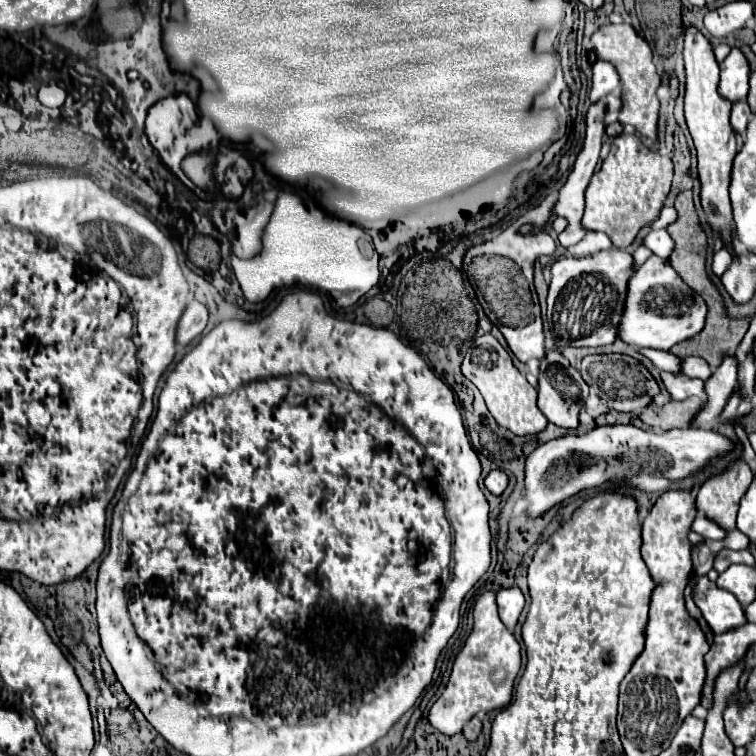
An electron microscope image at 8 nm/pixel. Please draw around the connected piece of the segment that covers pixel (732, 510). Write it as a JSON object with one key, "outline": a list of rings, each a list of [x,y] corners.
{"outline":[[[740,459],[728,471],[708,479],[696,495],[696,509],[724,531],[736,527],[736,513],[746,487],[752,483],[750,467]]]}

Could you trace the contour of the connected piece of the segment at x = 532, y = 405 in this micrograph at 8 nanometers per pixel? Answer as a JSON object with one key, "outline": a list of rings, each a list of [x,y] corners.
{"outline":[[[490,333],[474,339],[470,351],[464,357],[462,373],[466,379],[470,379],[478,387],[478,391],[482,393],[488,405],[488,411],[492,413],[492,417],[500,427],[512,431],[514,435],[534,435],[544,431],[544,427],[548,425],[546,417],[536,405],[536,389],[514,367],[510,353]]]}

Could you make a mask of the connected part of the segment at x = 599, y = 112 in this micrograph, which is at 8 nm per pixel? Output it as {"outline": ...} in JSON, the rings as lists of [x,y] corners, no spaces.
{"outline":[[[602,101],[594,103],[590,109],[588,109],[588,115],[586,115],[586,141],[584,141],[584,149],[582,153],[578,155],[576,159],[576,165],[566,181],[566,185],[560,189],[560,197],[558,197],[558,203],[554,207],[554,213],[564,217],[568,221],[568,227],[564,229],[564,235],[560,235],[560,243],[562,247],[570,247],[570,245],[576,245],[578,241],[584,239],[584,235],[588,233],[588,229],[582,225],[582,213],[584,213],[584,191],[590,183],[590,177],[594,175],[594,169],[596,169],[596,163],[598,163],[598,157],[600,157],[600,149],[602,149],[602,135],[604,135],[604,129],[606,129],[606,123],[604,123],[604,117],[606,117],[606,105]]]}

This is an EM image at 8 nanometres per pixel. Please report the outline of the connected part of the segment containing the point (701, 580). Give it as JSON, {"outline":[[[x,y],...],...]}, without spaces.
{"outline":[[[698,577],[694,587],[694,601],[716,635],[738,629],[746,623],[746,615],[738,599],[734,599],[734,595],[728,591],[718,589],[716,583],[708,581],[708,577]]]}

